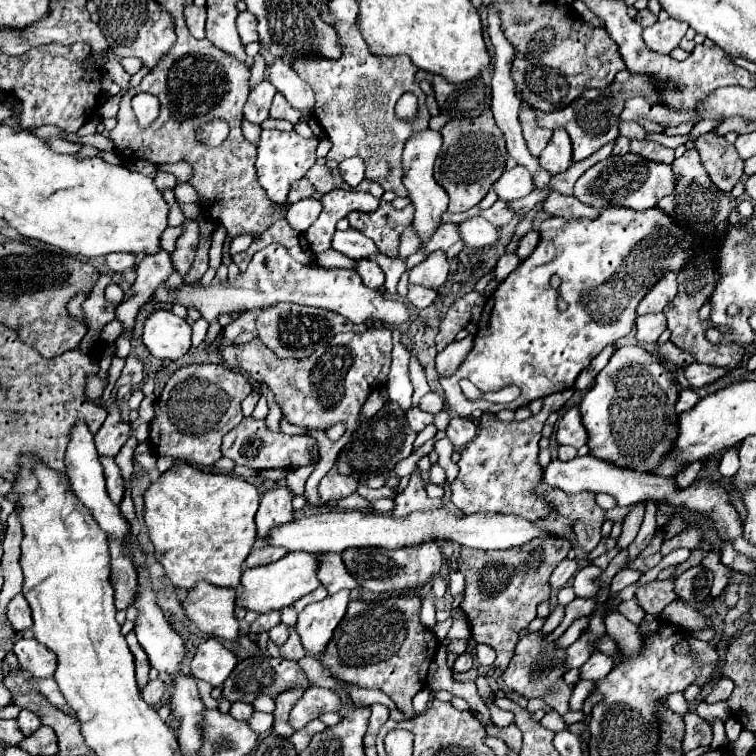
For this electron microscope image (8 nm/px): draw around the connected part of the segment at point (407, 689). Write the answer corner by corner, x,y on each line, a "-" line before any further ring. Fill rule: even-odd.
401,597
377,603
351,601
347,613
321,655
323,667
341,683
387,693
407,717
413,717
411,699
427,683
429,661
435,661
439,639
419,621
421,599

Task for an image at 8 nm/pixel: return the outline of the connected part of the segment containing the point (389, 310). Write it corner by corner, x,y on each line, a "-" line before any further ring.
269,245
255,253
251,259
249,267
245,273
239,273
235,281
215,281
211,287
201,289
199,283
183,283
177,295
171,295
165,285
157,289
157,301
179,301
185,307
195,307
207,321
217,319
221,313
231,313
231,311
249,311
257,307
267,307
271,303
279,301
291,301
299,305
311,305
311,307
321,307
321,309
331,309
343,317
347,317
351,323
381,323
385,327
399,327
409,321
411,313
407,303
395,301
395,299
385,299
379,291
369,289
361,283
361,277
353,269
315,269
297,263
283,245

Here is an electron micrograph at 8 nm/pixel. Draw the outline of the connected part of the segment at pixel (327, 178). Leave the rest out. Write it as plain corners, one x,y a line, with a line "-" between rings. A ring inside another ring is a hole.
313,165
307,171
307,179
315,185
319,195
325,195
333,189
351,189
339,175
337,169
329,169
327,165

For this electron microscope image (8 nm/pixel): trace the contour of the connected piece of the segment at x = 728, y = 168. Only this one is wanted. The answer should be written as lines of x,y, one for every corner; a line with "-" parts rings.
709,131
695,141
695,149
701,155
701,163
705,165
711,181
725,193
733,189
733,185
743,175
745,161
737,155
735,147
727,143
723,135

